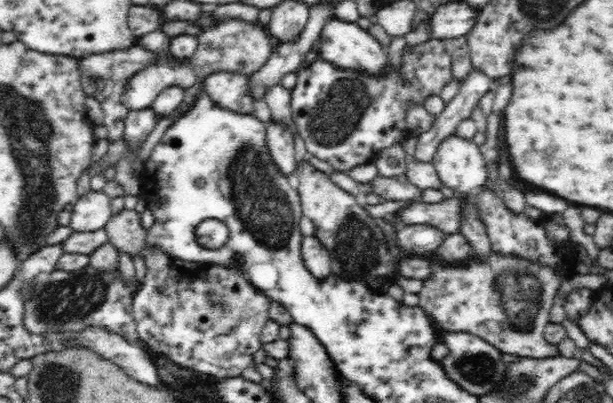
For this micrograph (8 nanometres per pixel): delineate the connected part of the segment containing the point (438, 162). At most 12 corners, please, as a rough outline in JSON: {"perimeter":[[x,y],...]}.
{"perimeter":[[451,135],[431,162],[440,180],[461,194],[489,179],[479,146]]}

